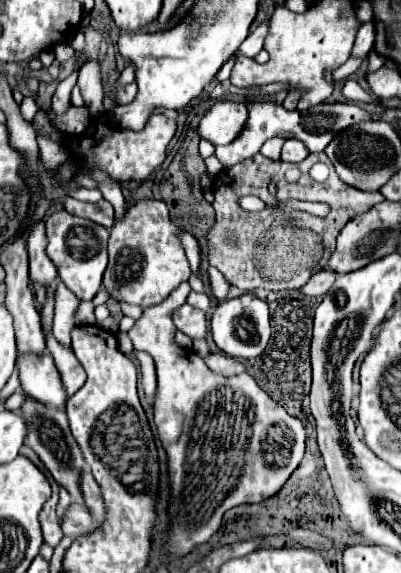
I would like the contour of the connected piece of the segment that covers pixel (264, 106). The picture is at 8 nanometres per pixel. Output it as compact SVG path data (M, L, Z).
M260 101L260 103L248 103L248 109L250 109L250 117L248 117L246 129L242 131L242 137L238 137L238 141L232 141L230 145L216 147L216 157L220 159L224 169L230 169L246 159L254 157L260 151L260 147L264 145L264 141L268 141L272 137L300 139L310 149L310 153L324 151L326 145L334 139L334 135L338 131L372 119L366 109L362 109L354 103L320 103L306 111L298 111L298 109L288 111L282 105L274 105L270 101Z

